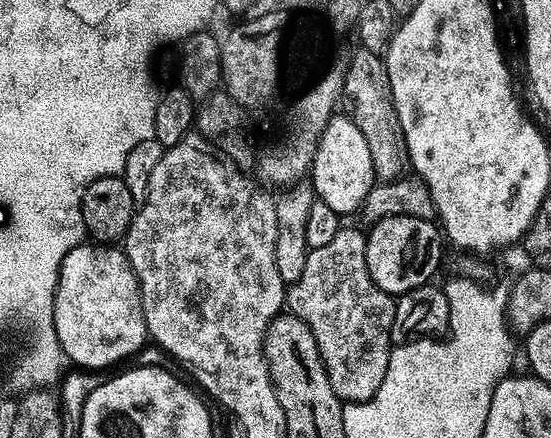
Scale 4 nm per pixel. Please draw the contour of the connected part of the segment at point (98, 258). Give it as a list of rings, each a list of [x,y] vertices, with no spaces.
[[[84,241],[67,253],[58,274],[54,328],[63,356],[82,369],[110,367],[148,343],[138,278],[121,246]]]

